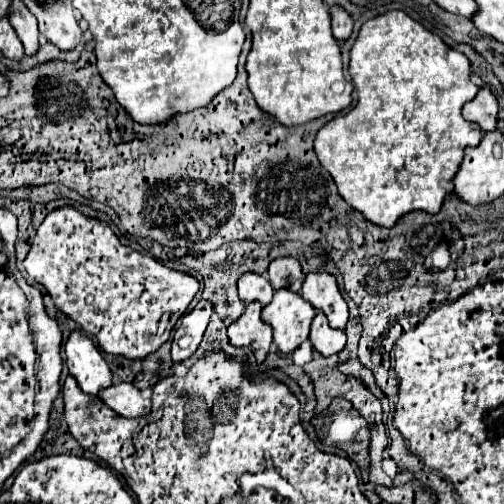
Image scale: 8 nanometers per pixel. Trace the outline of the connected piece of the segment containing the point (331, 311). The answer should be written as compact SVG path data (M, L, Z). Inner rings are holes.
M310 272L306 274L306 280L300 290L302 298L308 300L314 308L322 310L330 322L332 328L346 326L348 320L348 304L344 302L336 278L328 272Z

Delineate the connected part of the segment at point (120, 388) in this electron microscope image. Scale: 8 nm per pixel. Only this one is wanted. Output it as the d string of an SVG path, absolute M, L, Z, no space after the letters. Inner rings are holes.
M120 382L120 384L112 384L108 388L102 388L98 392L98 396L102 398L102 402L112 408L114 412L118 412L120 416L126 418L136 418L142 414L150 412L150 400L146 400L142 396L142 392L130 384L130 382Z

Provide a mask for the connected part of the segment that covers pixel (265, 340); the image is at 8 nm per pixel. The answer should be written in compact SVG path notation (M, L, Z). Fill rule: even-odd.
M248 302L244 314L228 326L230 344L254 348L254 356L258 362L262 362L266 358L270 342L272 342L270 326L262 322L260 310L262 310L262 306L258 302Z

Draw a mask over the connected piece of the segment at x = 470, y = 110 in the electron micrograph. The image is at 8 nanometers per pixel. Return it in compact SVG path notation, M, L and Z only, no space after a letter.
M482 86L474 100L462 106L462 116L470 122L476 122L482 130L490 132L496 128L498 120L498 100L488 86Z

